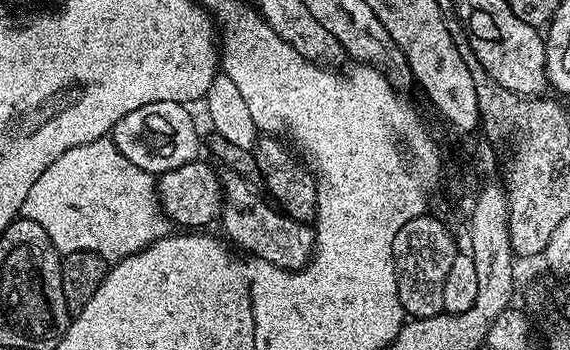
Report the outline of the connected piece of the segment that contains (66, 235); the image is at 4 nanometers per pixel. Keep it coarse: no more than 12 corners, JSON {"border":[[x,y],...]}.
{"border":[[111,136],[58,155],[20,212],[63,255],[68,310],[169,236]]}

